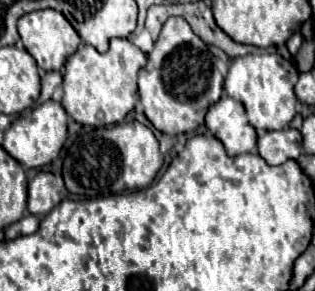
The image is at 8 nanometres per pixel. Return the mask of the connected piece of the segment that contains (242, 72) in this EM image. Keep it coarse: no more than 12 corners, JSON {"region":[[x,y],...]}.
{"region":[[275,54],[231,60],[223,88],[255,130],[297,114],[299,70]]}

